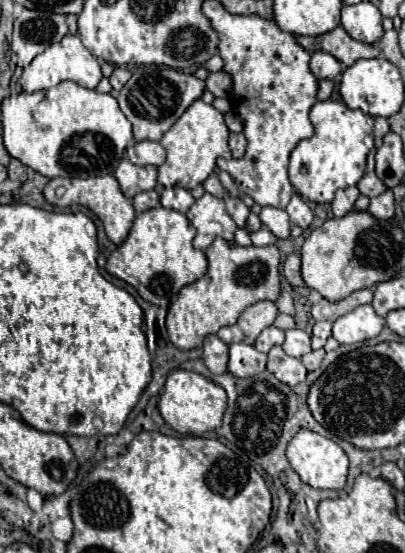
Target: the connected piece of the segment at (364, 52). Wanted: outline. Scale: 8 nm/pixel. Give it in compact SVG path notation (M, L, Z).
M335 27L329 33L323 33L319 37L305 37L299 35L297 41L303 45L303 49L307 49L309 53L313 51L327 51L331 53L335 59L339 59L345 67L353 65L357 59L369 59L369 57L379 57L379 47L377 45L369 45L363 41L355 41L353 37L349 37L345 33L343 27Z

